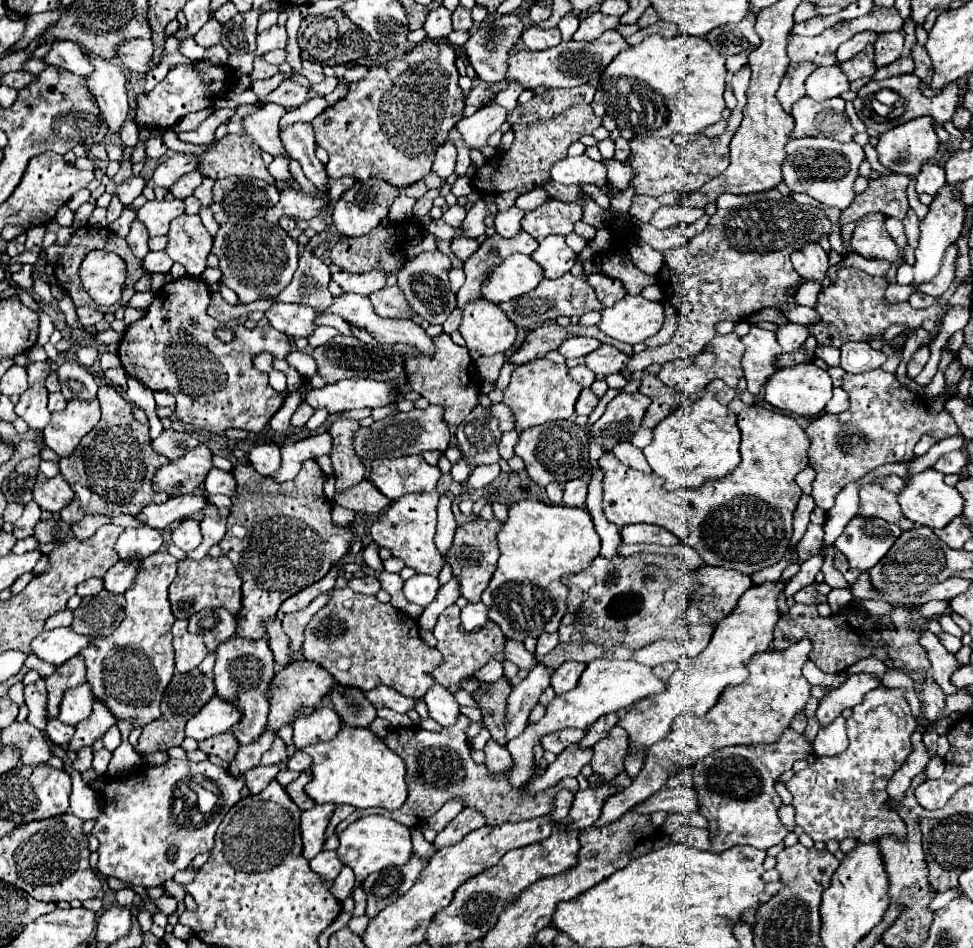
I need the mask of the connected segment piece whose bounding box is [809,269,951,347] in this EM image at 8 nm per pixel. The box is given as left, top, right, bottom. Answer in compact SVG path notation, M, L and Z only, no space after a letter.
M841 269L837 273L837 281L829 287L823 287L819 293L819 301L815 305L817 313L821 315L819 325L811 325L809 331L815 335L819 345L831 345L831 347L841 347L847 341L879 341L889 325L903 325L909 329L921 327L925 319L937 321L941 319L951 307L941 307L933 305L929 309L913 309L907 301L899 305L885 305L883 303L883 293L887 289L887 281L883 277L871 277L863 271L855 269Z

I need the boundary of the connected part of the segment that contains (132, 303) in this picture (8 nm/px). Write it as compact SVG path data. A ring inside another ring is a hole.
M146 291L143 293L135 293L135 295L126 304L126 308L136 308L140 310L146 310L149 305L155 299L155 293L152 291Z

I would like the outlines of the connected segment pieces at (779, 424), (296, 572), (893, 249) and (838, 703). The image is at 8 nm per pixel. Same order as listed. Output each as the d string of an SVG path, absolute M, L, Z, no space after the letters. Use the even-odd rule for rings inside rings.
M749 407L745 411L739 413L739 429L741 429L741 465L729 475L729 477L723 477L721 481L709 481L705 485L701 485L701 489L679 489L679 491L665 491L663 489L663 483L661 483L661 477L657 477L655 473L641 473L641 471L635 471L635 469L629 469L625 467L611 451L603 453L601 459L599 459L599 467L603 469L603 513L605 517L615 523L617 527L623 527L623 525L631 525L631 523L653 523L653 525L659 525L659 527L665 527L669 529L671 533L675 533L683 543L687 543L691 549L695 549L701 559L705 561L705 565L717 565L717 567L727 567L727 569L735 569L735 571L741 571L743 575L753 575L765 567L771 567L775 563L779 563L783 559L783 555L787 553L789 549L789 541L791 541L791 535L793 535L793 511L799 503L799 497L803 495L803 491L799 489L799 485L795 483L795 475L799 471L803 471L809 463L807 463L807 451L809 451L809 439L805 435L805 431L799 427L799 423L791 417L791 415L785 415L781 411L773 411L773 409L765 409L765 407Z
M306 460L297 477L287 483L277 483L273 481L273 477L261 477L249 463L237 463L231 473L237 481L237 493L233 497L233 507L227 517L227 533L221 539L219 547L223 549L223 555L231 559L239 577L243 579L243 599L241 613L237 615L237 635L247 639L261 639L265 635L265 621L269 617L277 617L279 605L285 599L323 579L333 567L333 563L337 563L337 559L347 553L353 541L353 533L349 527L339 527L333 523L333 503L323 493L325 475L315 460Z
M873 213L867 219L859 221L849 245L853 251L865 259L885 259L889 263L899 261L899 247L887 233L883 225L885 217L881 213Z
M857 673L857 675L849 675L849 679L835 691L831 691L829 695L825 695L819 701L819 709L817 709L817 721L821 725L821 729L825 729L835 717L841 715L843 709L847 707L855 707L865 693L869 693L871 689L879 687L881 683L877 681L875 675L871 673Z

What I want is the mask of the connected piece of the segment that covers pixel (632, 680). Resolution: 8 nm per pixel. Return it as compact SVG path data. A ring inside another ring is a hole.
M595 659L587 665L587 669L583 671L579 683L575 689L563 693L563 695L557 695L551 705L547 707L545 711L545 717L531 725L513 741L507 743L507 749L513 757L513 763L515 763L515 769L511 773L511 783L513 787L519 787L523 785L525 781L529 781L529 775L534 773L534 752L533 745L535 741L545 735L545 733L553 733L553 731L559 731L559 729L565 729L565 727L583 727L587 729L589 725L593 725L593 721L597 721L597 717L603 717L605 713L617 713L619 709L625 709L629 707L631 703L643 699L643 697L649 697L653 693L659 693L665 689L665 683L653 673L651 667L647 665L641 665L633 659Z

